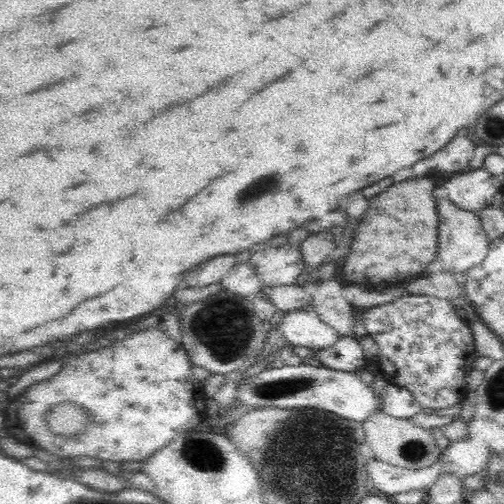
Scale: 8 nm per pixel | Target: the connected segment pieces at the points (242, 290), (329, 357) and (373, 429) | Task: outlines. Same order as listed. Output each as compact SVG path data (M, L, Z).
M248 263L236 264L226 273L220 283L224 290L242 297L258 294L265 287L262 277Z
M340 336L340 340L334 342L334 346L326 350L315 351L314 362L324 367L332 368L337 371L359 372L365 368L366 356L358 340L353 336Z
M380 410L362 424L364 424L366 442L370 450L376 454L378 461L410 470L420 470L435 464L443 452L432 437L430 429L418 426L412 419L394 418Z

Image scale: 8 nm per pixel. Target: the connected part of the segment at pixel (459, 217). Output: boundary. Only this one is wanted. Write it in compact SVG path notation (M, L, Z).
M435 198L438 213L438 255L443 270L461 276L470 268L484 262L490 248L490 239L482 226L480 217L475 212L462 210L448 199Z

